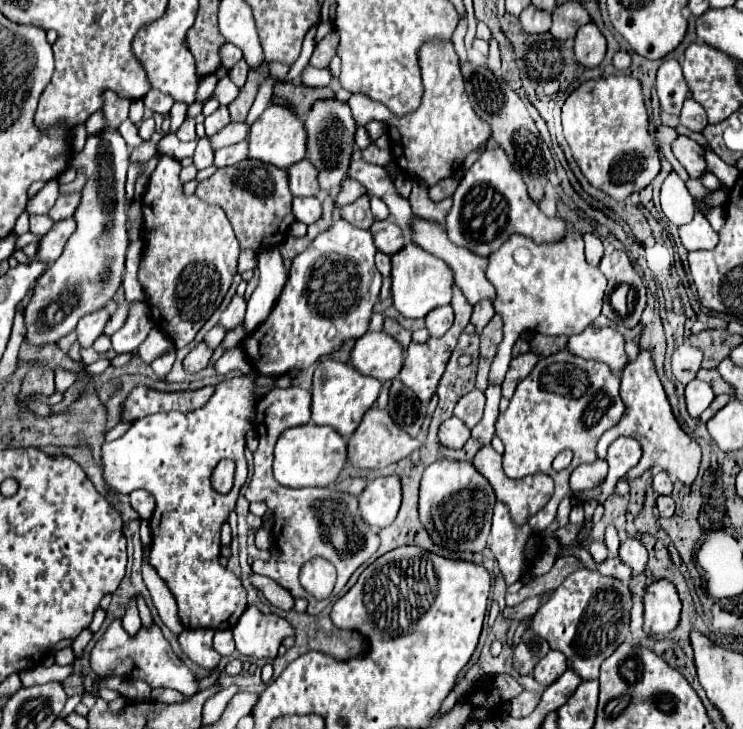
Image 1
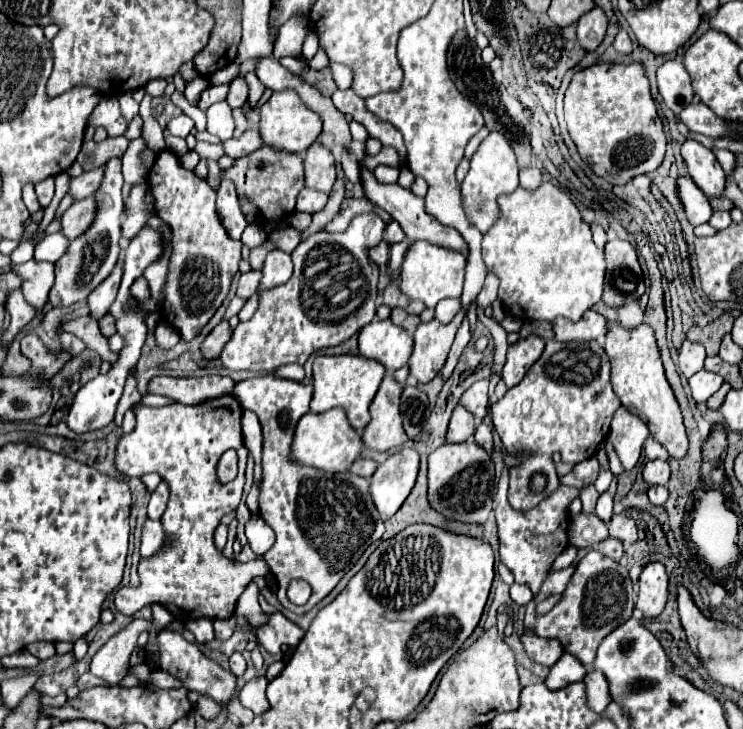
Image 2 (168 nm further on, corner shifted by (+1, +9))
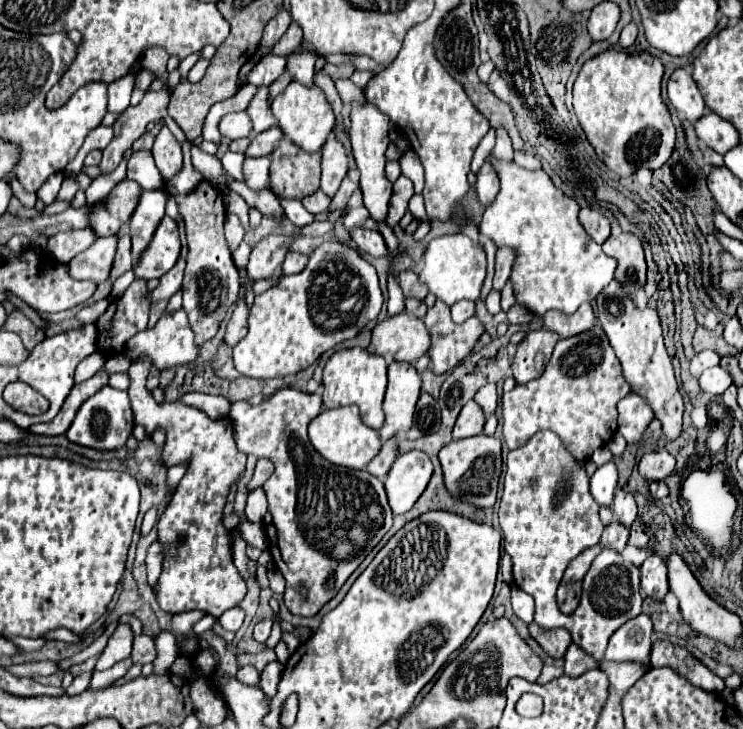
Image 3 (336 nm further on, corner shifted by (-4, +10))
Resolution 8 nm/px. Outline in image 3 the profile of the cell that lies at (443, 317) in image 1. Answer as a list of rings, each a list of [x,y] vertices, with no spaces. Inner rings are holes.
[[[457,301],[455,305],[451,305],[451,317],[455,323],[463,323],[465,319],[473,317],[473,313],[475,313],[473,301]]]

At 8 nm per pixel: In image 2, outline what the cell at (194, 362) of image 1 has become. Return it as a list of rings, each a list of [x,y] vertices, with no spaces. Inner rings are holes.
[[[222,320],[222,322],[206,336],[206,340],[204,340],[202,348],[200,348],[204,360],[218,358],[220,352],[222,352],[222,348],[224,348],[224,344],[226,344],[230,338],[232,338],[232,328],[230,328],[230,324],[228,324],[226,320]]]

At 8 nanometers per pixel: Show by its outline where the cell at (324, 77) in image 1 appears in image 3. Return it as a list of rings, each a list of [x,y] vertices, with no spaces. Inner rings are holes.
[[[265,55],[249,73],[247,73],[247,83],[251,85],[271,85],[281,73],[285,71],[285,57],[279,55]]]

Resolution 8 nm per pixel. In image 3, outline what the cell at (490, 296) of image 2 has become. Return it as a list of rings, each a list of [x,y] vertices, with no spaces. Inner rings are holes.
[[[499,249],[497,257],[495,257],[495,277],[493,277],[493,289],[501,291],[503,285],[509,279],[511,273],[511,265],[513,265],[513,251],[511,249]]]

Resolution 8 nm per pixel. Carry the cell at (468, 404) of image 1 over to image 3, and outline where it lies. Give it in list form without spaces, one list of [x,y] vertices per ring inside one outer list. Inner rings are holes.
[[[487,383],[483,385],[477,393],[475,393],[475,401],[481,405],[481,409],[485,411],[485,415],[493,415],[495,413],[495,407],[499,403],[499,397],[497,397],[497,387],[493,383]]]

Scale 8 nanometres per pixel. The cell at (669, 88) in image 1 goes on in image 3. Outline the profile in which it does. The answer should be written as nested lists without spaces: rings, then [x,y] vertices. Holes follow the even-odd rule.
[[[675,69],[673,75],[667,81],[667,93],[673,107],[679,111],[679,115],[687,121],[697,121],[705,113],[703,97],[687,69]]]

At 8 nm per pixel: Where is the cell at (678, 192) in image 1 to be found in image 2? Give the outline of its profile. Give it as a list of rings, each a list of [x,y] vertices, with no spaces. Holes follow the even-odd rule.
[[[680,178],[678,180],[678,192],[680,192],[680,198],[684,200],[684,212],[688,216],[688,220],[698,226],[698,224],[704,224],[710,220],[712,216],[712,206],[706,198],[706,194],[688,178]]]

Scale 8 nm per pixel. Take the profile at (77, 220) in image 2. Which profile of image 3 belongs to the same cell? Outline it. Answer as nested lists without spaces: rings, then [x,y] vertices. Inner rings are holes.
[[[123,179],[113,187],[105,205],[91,205],[89,209],[89,227],[97,237],[115,235],[123,223],[129,221],[133,209],[137,207],[141,187],[135,181]]]

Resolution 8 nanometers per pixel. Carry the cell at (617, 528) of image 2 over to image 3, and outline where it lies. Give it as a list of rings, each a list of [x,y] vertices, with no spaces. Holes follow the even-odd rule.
[[[617,491],[615,493],[615,501],[613,501],[613,513],[615,513],[615,521],[621,523],[623,527],[631,527],[633,521],[637,519],[637,505],[635,505],[635,499],[631,493],[627,491]]]

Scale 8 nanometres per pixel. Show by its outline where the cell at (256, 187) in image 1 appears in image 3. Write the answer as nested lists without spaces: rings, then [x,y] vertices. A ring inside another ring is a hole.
[[[281,139],[269,155],[269,185],[281,199],[303,199],[319,189],[321,153],[305,153],[289,139]]]

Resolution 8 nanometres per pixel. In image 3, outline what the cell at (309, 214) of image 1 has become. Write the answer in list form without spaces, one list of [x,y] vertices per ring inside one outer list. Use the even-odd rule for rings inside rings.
[[[315,191],[313,195],[307,195],[301,203],[303,203],[303,207],[305,207],[309,213],[319,215],[319,213],[325,213],[325,211],[327,211],[327,207],[329,207],[329,203],[331,203],[331,199],[329,199],[325,193]]]

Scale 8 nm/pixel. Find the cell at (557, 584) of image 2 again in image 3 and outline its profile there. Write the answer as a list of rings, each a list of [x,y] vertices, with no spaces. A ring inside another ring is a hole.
[[[595,545],[595,547],[585,549],[583,553],[579,553],[579,555],[577,555],[569,565],[567,565],[567,569],[565,569],[565,573],[563,573],[563,581],[565,581],[565,583],[581,581],[583,575],[587,573],[591,561],[599,555],[599,551],[601,551],[601,545]]]

